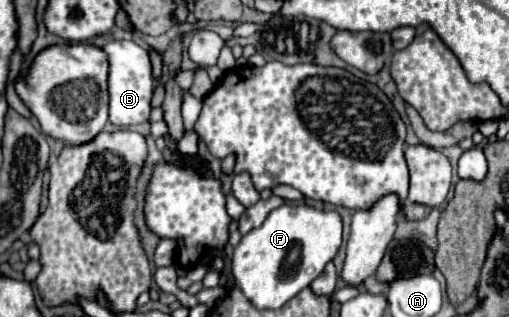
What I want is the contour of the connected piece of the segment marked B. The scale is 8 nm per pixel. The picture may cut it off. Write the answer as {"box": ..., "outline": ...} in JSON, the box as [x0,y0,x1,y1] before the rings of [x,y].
{"box":[103,40,153,126],"outline":[[[115,40],[103,46],[109,62],[109,122],[115,126],[133,126],[149,120],[151,94],[153,94],[153,76],[149,52],[131,40]]]}

